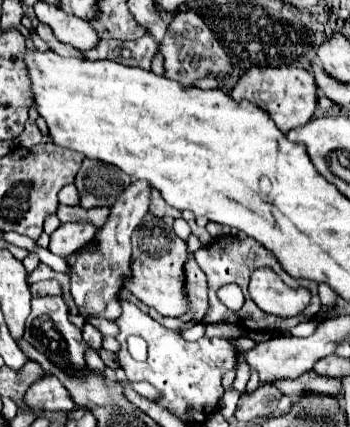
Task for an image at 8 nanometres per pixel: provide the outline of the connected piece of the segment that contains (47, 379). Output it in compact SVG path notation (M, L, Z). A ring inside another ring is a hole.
M42 375L30 385L24 397L32 411L72 411L76 405L68 397L66 387L54 379L54 375Z

